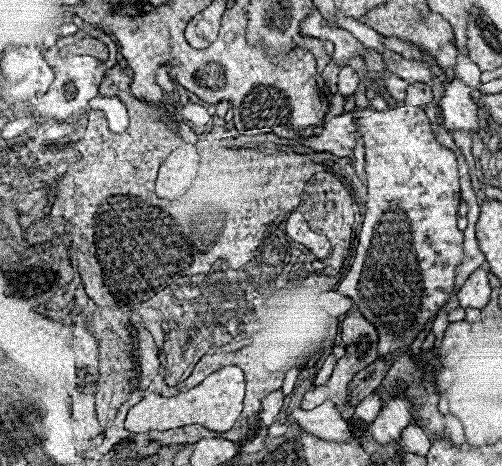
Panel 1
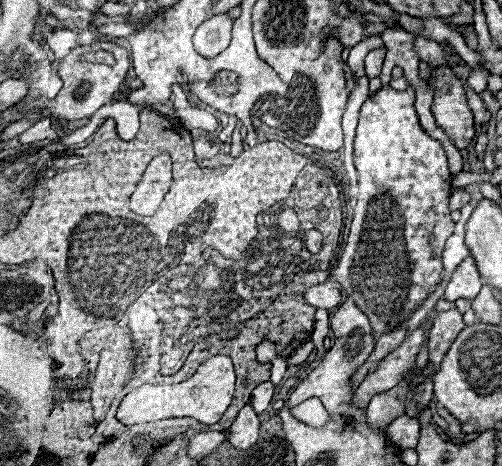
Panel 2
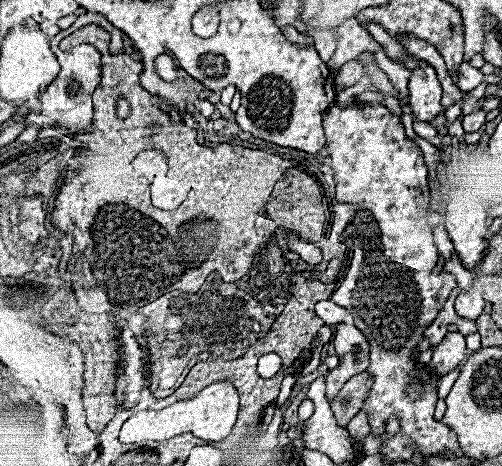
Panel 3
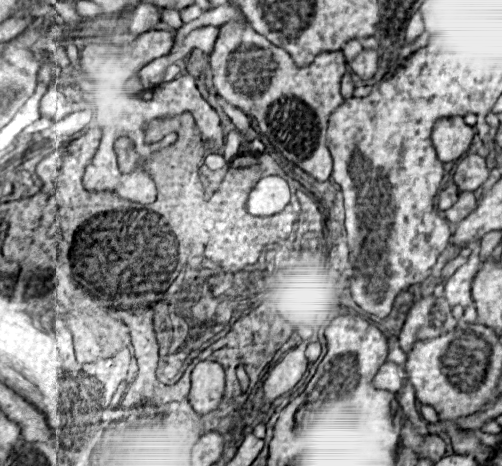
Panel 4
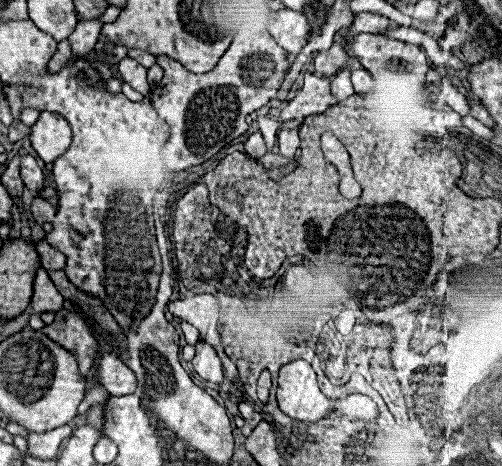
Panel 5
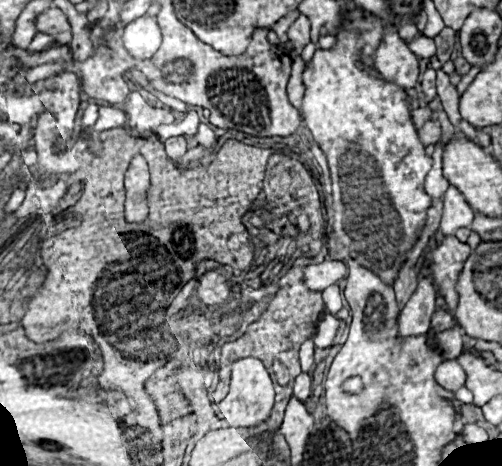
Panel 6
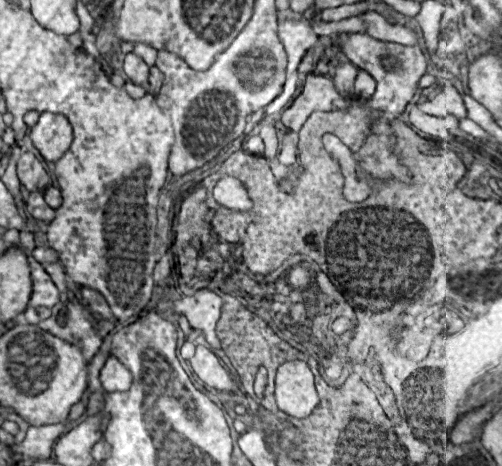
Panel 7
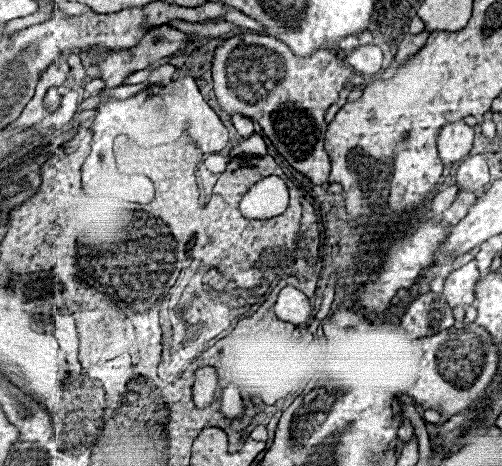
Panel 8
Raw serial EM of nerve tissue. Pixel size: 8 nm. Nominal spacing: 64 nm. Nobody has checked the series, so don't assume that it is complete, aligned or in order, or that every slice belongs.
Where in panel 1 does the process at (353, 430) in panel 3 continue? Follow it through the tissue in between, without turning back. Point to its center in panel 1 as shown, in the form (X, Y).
(368, 411)

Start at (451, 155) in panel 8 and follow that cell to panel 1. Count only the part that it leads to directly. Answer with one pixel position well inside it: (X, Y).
(460, 113)

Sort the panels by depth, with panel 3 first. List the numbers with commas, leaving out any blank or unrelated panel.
3, 1, 2, 6, 5, 7, 4, 8

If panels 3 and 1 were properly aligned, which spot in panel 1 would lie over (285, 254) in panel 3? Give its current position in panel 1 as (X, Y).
(290, 244)

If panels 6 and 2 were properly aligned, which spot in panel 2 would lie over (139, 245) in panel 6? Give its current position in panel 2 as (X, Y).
(137, 234)

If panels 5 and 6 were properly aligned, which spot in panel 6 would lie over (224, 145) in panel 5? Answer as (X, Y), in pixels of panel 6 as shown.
(238, 130)

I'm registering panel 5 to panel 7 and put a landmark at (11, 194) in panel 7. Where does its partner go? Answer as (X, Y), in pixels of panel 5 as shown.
(11, 197)

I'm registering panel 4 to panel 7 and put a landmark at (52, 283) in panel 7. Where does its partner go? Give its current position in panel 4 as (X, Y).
(449, 283)

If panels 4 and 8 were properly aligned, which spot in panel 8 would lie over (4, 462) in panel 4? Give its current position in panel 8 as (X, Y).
(4, 462)

